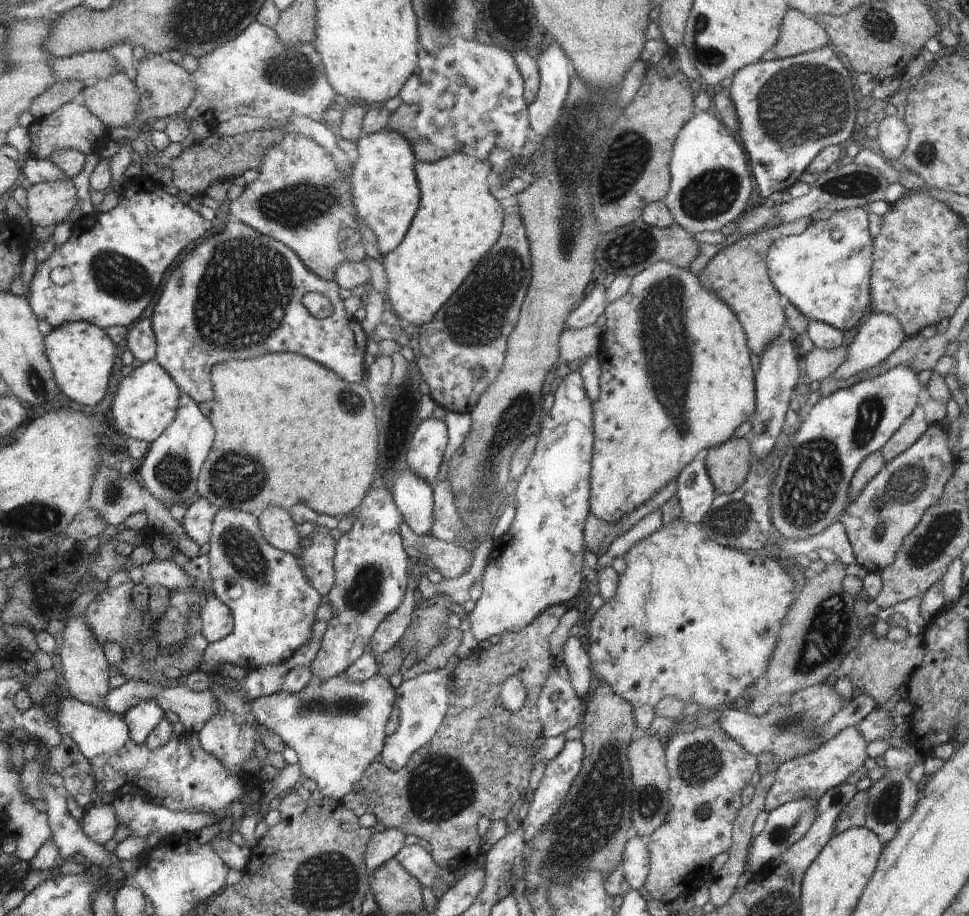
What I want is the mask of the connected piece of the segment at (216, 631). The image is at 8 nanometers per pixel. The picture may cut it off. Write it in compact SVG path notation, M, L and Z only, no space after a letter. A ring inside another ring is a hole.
M210 597L201 606L200 622L202 636L209 643L226 638L233 629L231 610L218 597Z

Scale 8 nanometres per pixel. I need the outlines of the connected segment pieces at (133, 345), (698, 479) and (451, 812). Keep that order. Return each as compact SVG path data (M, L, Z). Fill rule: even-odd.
M150 318L138 320L135 326L129 330L123 344L140 362L146 363L155 360L157 343Z
M708 449L702 450L696 454L692 462L678 474L674 481L675 494L682 510L681 517L690 524L699 524L702 521L717 496L716 488L706 471L708 451Z
M556 604L553 606L548 606L548 608L546 608L546 610L544 610L541 614L539 614L535 619L534 622L532 622L531 624L529 624L528 626L526 626L526 628L520 630L519 632L505 632L501 634L501 638L500 638L500 642L498 642L495 645L490 646L490 648L481 648L481 647L477 647L475 648L473 651L470 652L470 655L464 659L460 659L458 662L458 665L456 666L456 668L454 668L454 670L452 670L452 673L449 674L449 685L448 685L448 690L449 690L449 707L448 707L448 712L446 713L446 718L444 718L444 720L442 721L442 724L440 725L440 728L438 729L438 732L430 739L430 742L428 742L428 744L426 744L426 746L424 746L424 748L419 748L418 752L414 752L414 754L412 754L412 756L410 756L410 758L408 759L408 762L404 765L404 768L401 768L400 770L397 771L393 771L390 770L389 768L386 768L386 766L384 766L384 764L379 763L379 762L375 762L372 761L367 767L366 770L364 770L364 774L362 774L362 780L360 780L360 787L362 787L362 790L356 790L356 792L350 792L350 794L346 794L346 796L344 796L344 798L341 798L340 802L342 803L342 806L344 806L344 808L348 808L348 810L350 810L350 812L354 813L354 816L360 817L362 816L362 814L374 814L374 816L376 816L377 818L377 822L382 823L385 828L398 828L398 830L400 830L400 832L402 832L402 834L404 834L404 836L408 836L408 835L414 835L416 838L424 838L424 840L426 840L426 842L428 842L428 844L430 844L431 846L431 854L436 862L436 864L438 864L438 866L442 866L442 868L446 868L446 870L450 870L450 872L452 873L456 873L457 870L460 870L460 868L464 868L467 867L469 864L472 864L472 862L476 862L476 860L478 860L478 856L481 854L480 851L480 840L482 840L482 838L480 838L478 836L478 820L480 820L480 818L482 818L482 816L486 816L486 818L490 818L490 820L505 820L508 816L508 814L510 814L510 811L515 807L515 804L517 803L517 801L520 799L520 796L522 796L522 794L524 792L527 792L527 787L529 786L529 780L532 774L532 768L534 768L534 766L532 766L532 756L530 756L530 754L528 754L528 752L526 752L526 750L522 750L522 748L524 748L524 746L532 746L532 744L534 744L534 742L536 742L536 740L540 740L540 738L543 738L543 732L542 732L542 724L540 724L540 720L538 720L538 713L536 710L536 706L537 706L537 702L538 702L538 696L541 692L542 686L544 685L544 682L546 681L548 672L550 672L550 668L552 668L552 666L554 666L554 664L560 659L559 654L557 652L554 652L550 645L549 645L549 637L556 631L556 628L558 628L558 624L560 624L560 618L562 618L562 616L564 616L564 614L567 612L568 610L568 605L567 604ZM508 676L518 676L518 678L520 678L520 680L522 680L522 684L524 684L524 686L526 686L526 702L524 702L524 706L522 706L522 708L520 708L520 710L518 710L518 712L508 712L508 710L506 710L506 708L504 708L504 706L502 706L502 702L500 702L500 698L498 698L498 692L500 692L500 688L502 688L502 682L504 682L504 680L506 680L506 678L508 678ZM506 730L514 730L514 732L516 732L516 736L518 736L518 740L520 740L520 744L522 744L522 748L512 748L512 746L510 746L510 744L508 744L508 742L506 742L506 740L504 740L504 736L502 736L502 734L504 734L504 732L506 732Z

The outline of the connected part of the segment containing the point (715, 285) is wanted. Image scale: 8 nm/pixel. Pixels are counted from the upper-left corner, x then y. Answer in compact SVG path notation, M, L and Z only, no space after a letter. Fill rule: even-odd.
M802 216L798 220L785 221L779 225L770 225L760 228L752 236L738 238L734 244L722 248L712 260L700 271L700 284L706 290L712 290L722 298L736 318L740 321L747 336L750 350L760 356L764 348L774 340L787 335L789 339L794 336L789 331L788 320L782 309L781 294L774 288L766 268L766 256L770 245L781 236L800 235L812 222L809 216Z

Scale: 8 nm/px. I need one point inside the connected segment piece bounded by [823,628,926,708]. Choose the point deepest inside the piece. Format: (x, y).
(877, 667)

